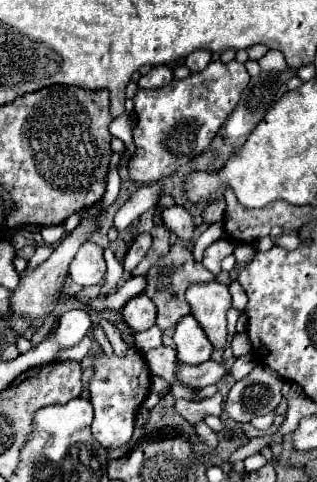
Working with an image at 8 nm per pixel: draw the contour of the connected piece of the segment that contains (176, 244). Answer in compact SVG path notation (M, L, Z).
M173 241L171 251L163 257L163 261L159 261L159 265L151 267L147 271L149 275L149 283L147 283L147 291L145 295L155 303L157 307L157 327L161 331L175 327L175 323L189 313L189 303L185 299L185 291L189 285L193 283L209 283L215 279L215 275L211 275L201 263L193 261L193 255L189 251L189 247L185 247L185 243L181 241Z

